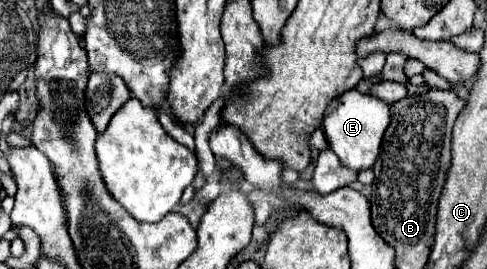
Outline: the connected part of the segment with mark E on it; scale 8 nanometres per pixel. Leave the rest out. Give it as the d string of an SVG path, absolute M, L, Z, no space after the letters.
M352 88L328 106L324 116L324 134L328 138L330 150L340 158L340 162L350 170L360 172L374 166L388 124L390 106L372 94L360 94L356 88Z

